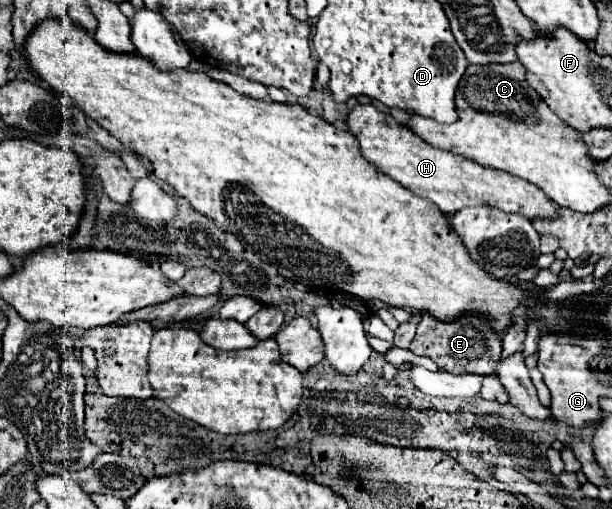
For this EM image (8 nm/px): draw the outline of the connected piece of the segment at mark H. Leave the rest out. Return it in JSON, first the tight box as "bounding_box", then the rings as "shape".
{"bounding_box":[346,104,556,220],"shape":[[[356,104],[356,108],[346,116],[346,126],[356,136],[362,156],[368,162],[374,162],[376,168],[412,190],[416,196],[432,200],[448,216],[466,206],[480,204],[496,206],[504,212],[518,212],[530,220],[534,216],[552,216],[556,212],[556,204],[534,184],[518,176],[510,176],[508,172],[482,168],[482,164],[464,160],[464,156],[438,150],[418,138],[410,128],[398,124],[390,114],[378,112],[374,106]]]}

